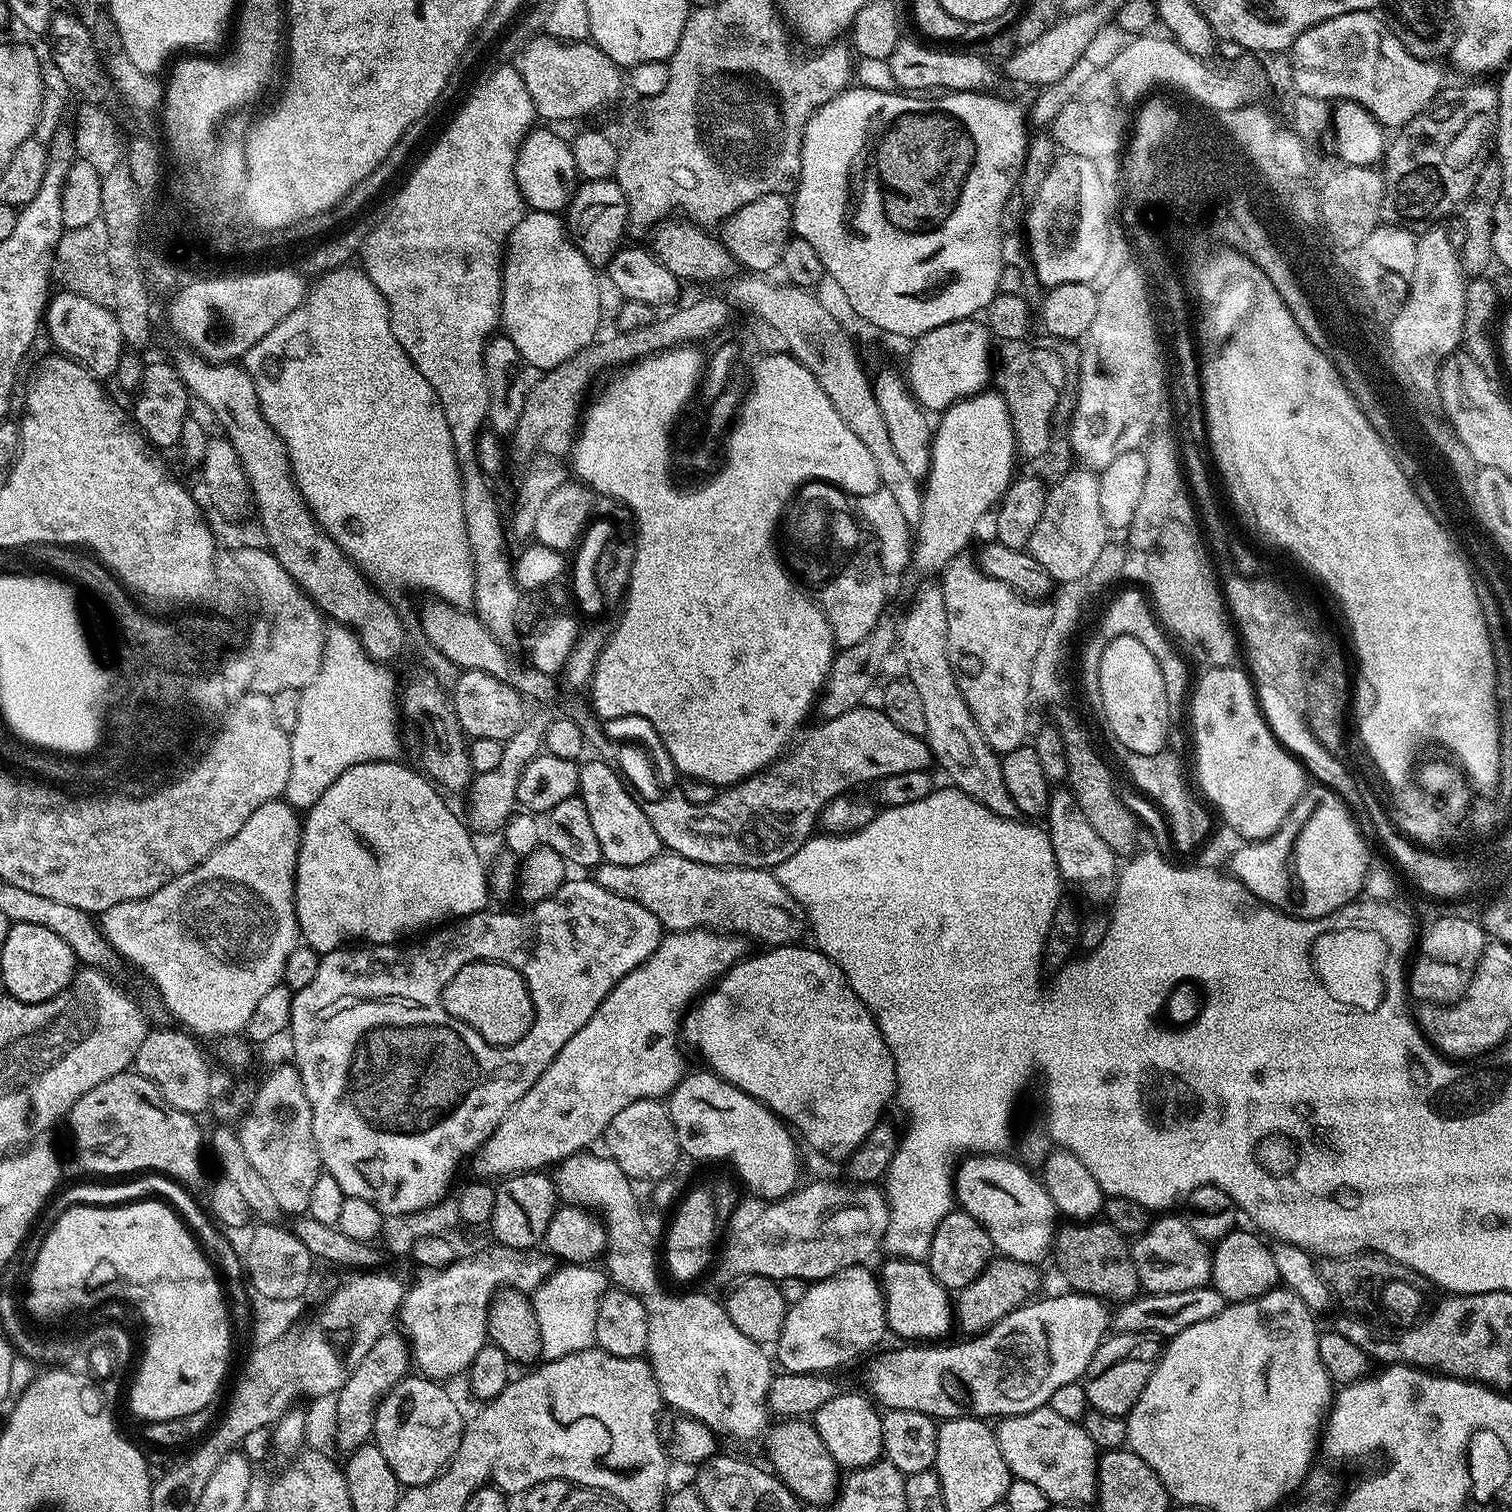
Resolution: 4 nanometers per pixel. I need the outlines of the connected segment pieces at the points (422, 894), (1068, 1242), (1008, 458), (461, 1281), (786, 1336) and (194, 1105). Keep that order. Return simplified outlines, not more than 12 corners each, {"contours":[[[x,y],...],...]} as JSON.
{"contours":[[[415,767],[307,809],[296,921],[321,954],[489,907],[469,825]],[[1068,1222],[1050,1252],[1071,1291],[1115,1302],[1141,1291],[1129,1241]],[[996,390],[939,413],[911,563],[943,573],[1016,472]],[[491,1247],[405,1291],[419,1375],[467,1373],[505,1288],[531,1294],[547,1251]],[[855,1264],[790,1305],[775,1359],[831,1373],[889,1331],[875,1271]],[[153,1027],[134,1071],[170,1106],[212,1106],[212,1068],[201,1041],[179,1027]]]}

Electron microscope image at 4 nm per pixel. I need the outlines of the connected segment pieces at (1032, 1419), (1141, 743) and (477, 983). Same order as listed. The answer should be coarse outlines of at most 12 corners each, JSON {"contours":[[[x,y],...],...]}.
{"contours":[[[1045,1406],[995,1425],[1015,1479],[1096,1500],[1098,1449]],[[1136,636],[1101,651],[1103,719],[1120,748],[1166,748],[1163,670]],[[476,961],[458,970],[444,1009],[490,1045],[508,1047],[533,1024],[513,967]]]}

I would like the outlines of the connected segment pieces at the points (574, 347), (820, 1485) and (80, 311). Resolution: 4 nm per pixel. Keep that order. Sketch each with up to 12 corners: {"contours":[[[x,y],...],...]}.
{"contours":[[[557,213],[502,261],[503,335],[527,367],[597,339],[600,280]],[[815,1423],[766,1433],[771,1471],[805,1505],[831,1505],[842,1472]],[[61,290],[46,336],[97,378],[126,350],[111,308]]]}

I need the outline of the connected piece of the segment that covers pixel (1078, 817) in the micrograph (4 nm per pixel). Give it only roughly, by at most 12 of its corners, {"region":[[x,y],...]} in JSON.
{"region":[[1071,788],[1049,795],[1046,831],[1061,881],[1111,901],[1118,857]]}

